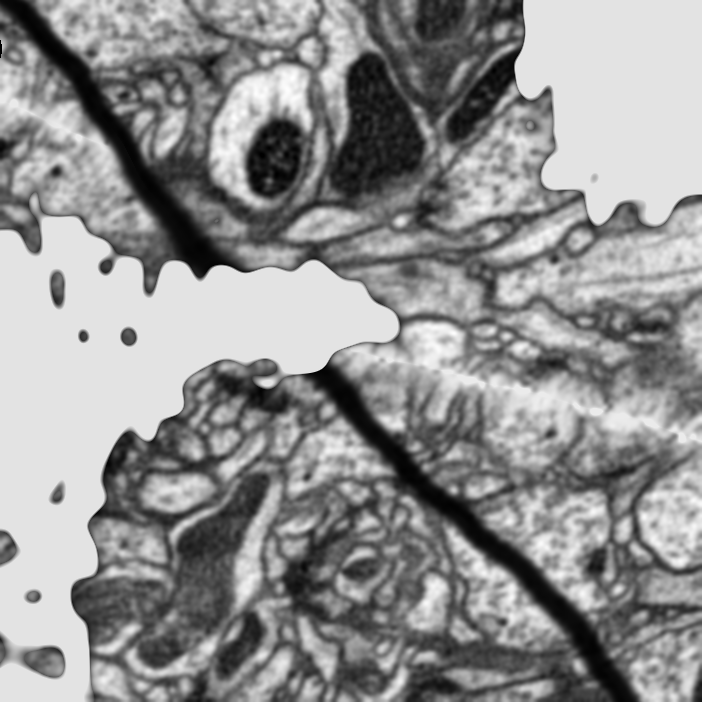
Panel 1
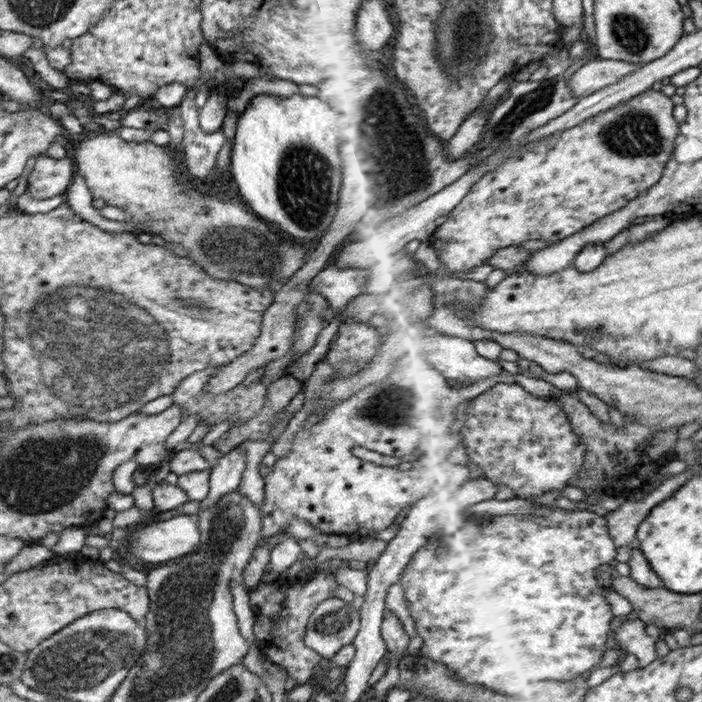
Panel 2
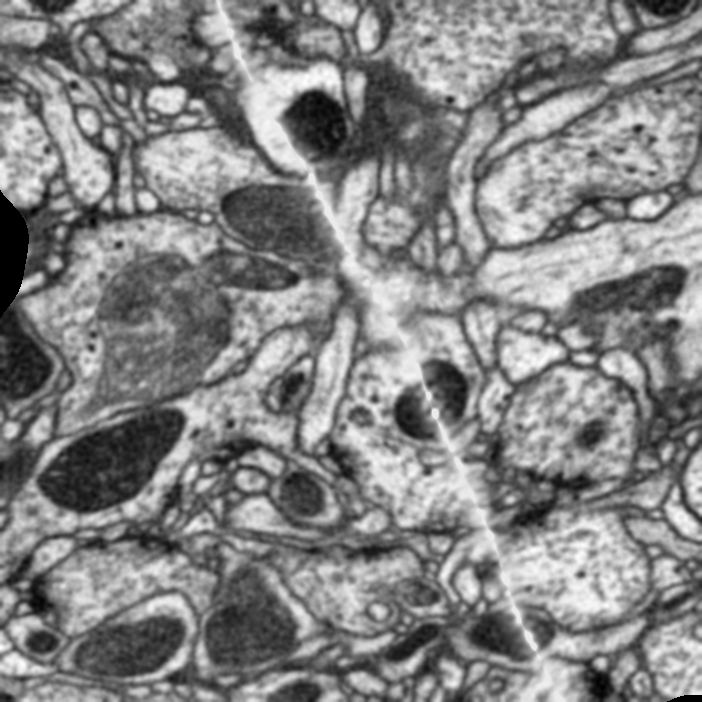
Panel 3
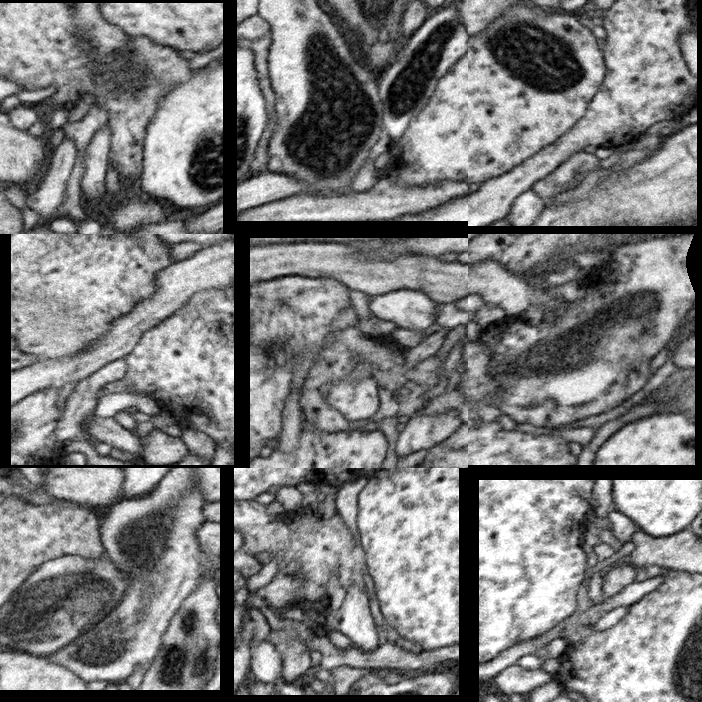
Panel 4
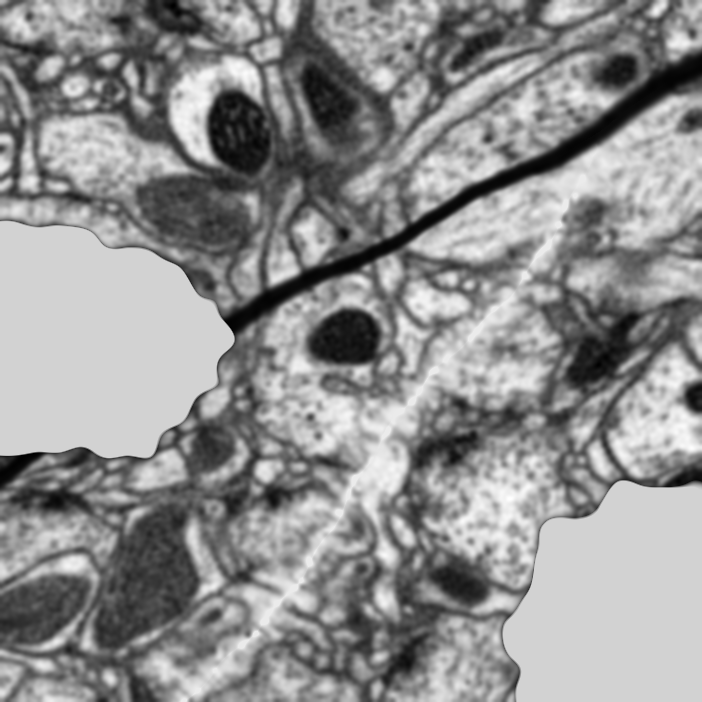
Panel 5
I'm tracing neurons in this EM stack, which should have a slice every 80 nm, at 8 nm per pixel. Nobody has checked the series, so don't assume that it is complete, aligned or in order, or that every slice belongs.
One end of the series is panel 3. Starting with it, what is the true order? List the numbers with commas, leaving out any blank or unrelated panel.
3, 5, 2, 1, 4

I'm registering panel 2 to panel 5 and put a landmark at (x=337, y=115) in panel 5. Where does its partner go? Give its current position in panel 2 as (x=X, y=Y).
(x=393, y=157)

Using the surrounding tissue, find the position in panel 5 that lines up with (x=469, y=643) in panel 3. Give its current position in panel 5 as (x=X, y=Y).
(x=411, y=585)

